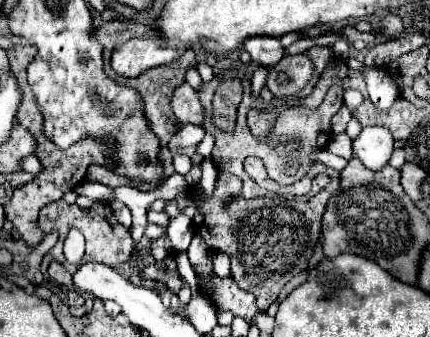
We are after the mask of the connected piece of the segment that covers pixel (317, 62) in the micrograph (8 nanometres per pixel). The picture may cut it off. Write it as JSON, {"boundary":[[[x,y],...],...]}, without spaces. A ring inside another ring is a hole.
{"boundary":[[[316,46],[311,49],[308,49],[306,51],[306,54],[312,60],[315,66],[315,71],[311,80],[299,93],[299,97],[305,97],[312,92],[313,88],[315,87],[315,84],[318,82],[320,78],[320,73],[324,71],[325,66],[327,66],[327,64],[329,64],[331,60],[335,60],[335,54],[333,54],[333,52],[331,52],[331,50],[329,50],[329,48],[325,46]]]}

